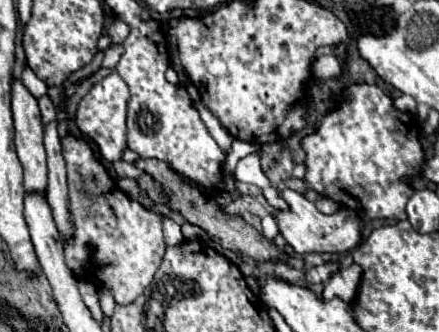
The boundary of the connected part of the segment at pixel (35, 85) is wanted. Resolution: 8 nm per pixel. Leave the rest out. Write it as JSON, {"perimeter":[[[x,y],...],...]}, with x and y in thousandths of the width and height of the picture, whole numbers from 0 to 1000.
{"perimeter":[[[57,196],[50,223],[50,244],[82,298],[89,298],[89,292],[107,280],[107,256],[93,244],[62,196]]]}

